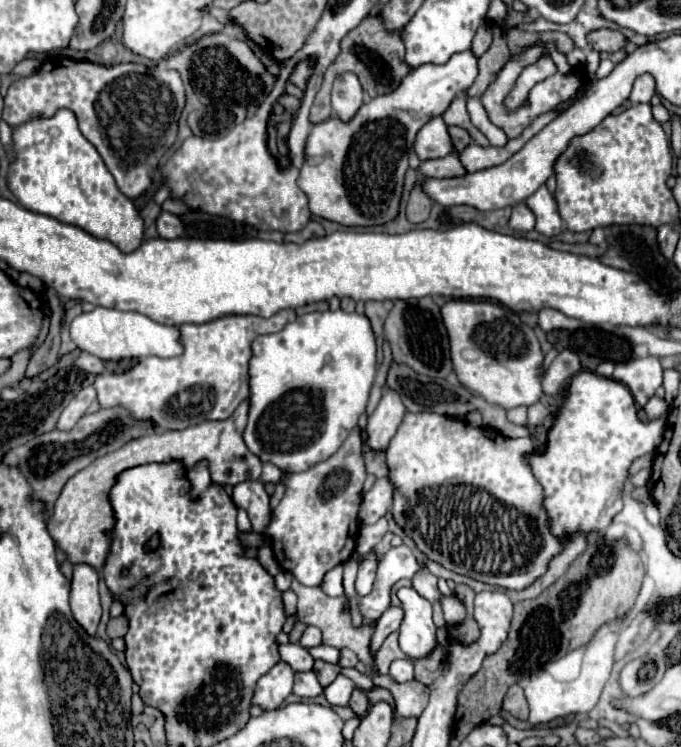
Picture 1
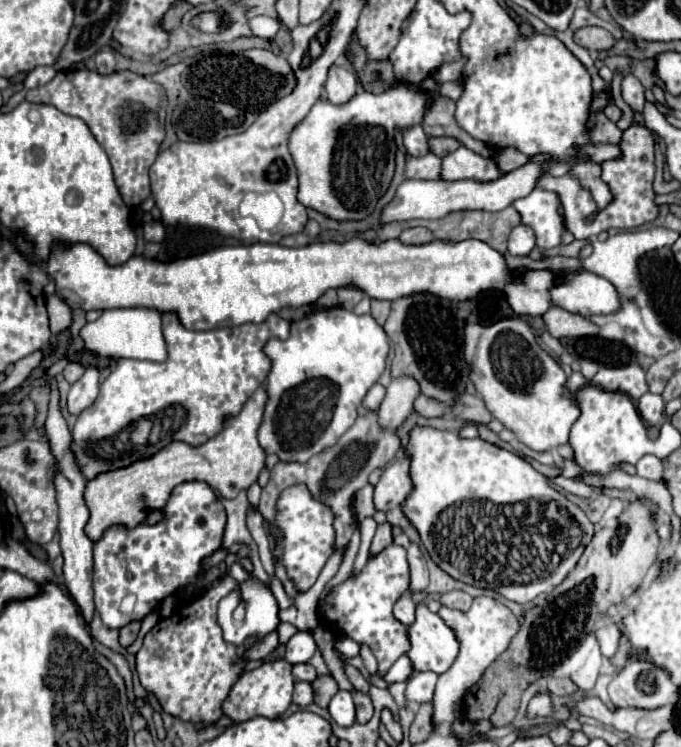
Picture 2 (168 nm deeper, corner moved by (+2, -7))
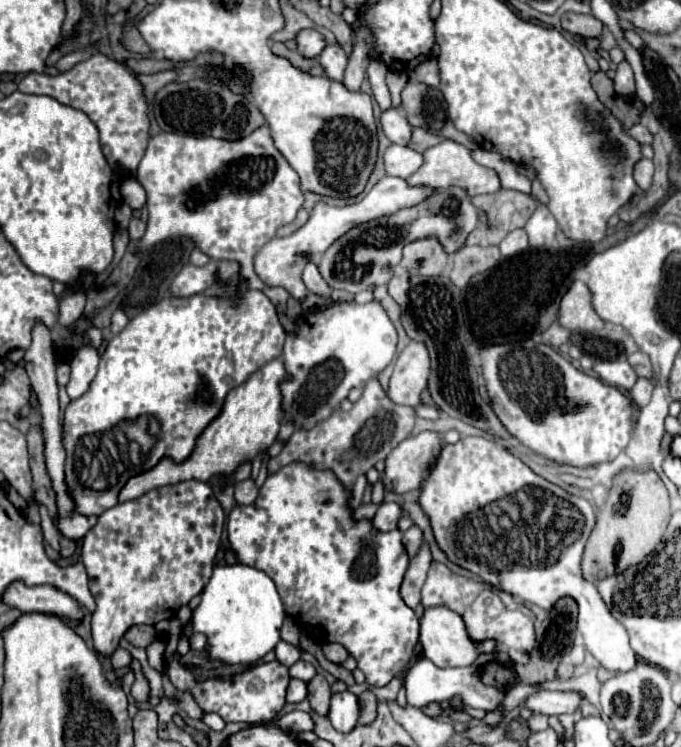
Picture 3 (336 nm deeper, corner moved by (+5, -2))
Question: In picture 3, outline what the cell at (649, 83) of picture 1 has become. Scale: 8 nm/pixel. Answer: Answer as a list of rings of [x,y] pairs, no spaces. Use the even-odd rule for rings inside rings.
[[[626,60],[618,64],[614,88],[616,88],[618,94],[634,94],[634,74],[632,74],[632,68]]]

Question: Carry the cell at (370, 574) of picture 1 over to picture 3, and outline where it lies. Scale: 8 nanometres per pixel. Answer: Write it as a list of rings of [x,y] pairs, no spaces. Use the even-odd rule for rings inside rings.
[[[382,502],[376,516],[372,518],[372,524],[378,530],[394,530],[400,516],[402,516],[402,508],[398,502]]]

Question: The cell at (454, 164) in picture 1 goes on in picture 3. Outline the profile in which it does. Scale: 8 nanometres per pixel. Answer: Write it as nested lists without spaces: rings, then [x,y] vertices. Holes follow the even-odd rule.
[[[390,144],[384,152],[384,168],[388,176],[406,178],[408,174],[414,174],[420,168],[420,162],[422,162],[422,154],[410,150],[408,146]]]

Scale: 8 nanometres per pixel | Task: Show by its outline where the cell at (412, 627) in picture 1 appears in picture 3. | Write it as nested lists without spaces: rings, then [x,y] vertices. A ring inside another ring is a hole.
[[[444,606],[428,608],[424,612],[424,616],[420,618],[420,642],[424,648],[424,656],[430,658],[440,668],[470,666],[480,654],[488,654],[488,652],[496,650],[496,640],[474,642],[464,628],[464,620],[456,612],[444,608]]]

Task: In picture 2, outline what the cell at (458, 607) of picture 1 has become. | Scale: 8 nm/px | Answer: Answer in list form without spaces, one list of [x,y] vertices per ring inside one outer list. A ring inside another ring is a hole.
[[[475,597],[473,605],[467,613],[449,609],[449,607],[441,607],[439,617],[455,633],[455,639],[459,641],[459,655],[457,655],[455,663],[451,665],[451,669],[447,669],[443,675],[439,675],[439,681],[435,687],[433,717],[431,717],[435,731],[439,731],[443,725],[451,725],[455,721],[455,713],[457,713],[457,707],[459,707],[465,691],[469,687],[473,687],[481,679],[483,671],[509,647],[511,637],[519,629],[517,617],[503,603],[499,603],[491,597]]]

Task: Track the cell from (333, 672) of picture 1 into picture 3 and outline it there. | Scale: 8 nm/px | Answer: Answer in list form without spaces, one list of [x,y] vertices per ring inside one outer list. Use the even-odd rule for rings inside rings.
[[[314,676],[312,682],[308,682],[308,700],[310,700],[310,706],[316,714],[320,716],[326,716],[328,714],[328,708],[330,708],[330,684],[326,682],[324,676]]]

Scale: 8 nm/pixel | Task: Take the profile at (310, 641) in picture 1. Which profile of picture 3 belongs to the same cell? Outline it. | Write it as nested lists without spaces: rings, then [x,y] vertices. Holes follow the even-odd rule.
[[[284,640],[276,646],[274,652],[276,652],[276,660],[278,660],[280,664],[288,666],[288,668],[300,660],[300,652],[298,652],[294,646],[290,646],[288,642],[284,642]]]

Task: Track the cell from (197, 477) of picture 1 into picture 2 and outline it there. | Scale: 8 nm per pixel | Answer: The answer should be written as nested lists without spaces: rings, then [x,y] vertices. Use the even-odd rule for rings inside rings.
[[[187,481],[175,487],[163,513],[163,523],[157,523],[155,527],[143,523],[131,531],[125,527],[111,527],[93,545],[95,607],[107,627],[121,629],[135,619],[143,619],[155,603],[179,587],[197,581],[201,559],[221,545],[225,509],[207,483]],[[127,597],[131,597],[133,607],[123,609],[123,599]]]

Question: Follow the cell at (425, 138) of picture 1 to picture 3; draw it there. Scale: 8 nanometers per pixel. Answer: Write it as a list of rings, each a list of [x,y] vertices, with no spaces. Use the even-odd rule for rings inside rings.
[[[398,108],[384,110],[382,116],[380,116],[380,126],[382,126],[382,130],[384,130],[384,134],[388,136],[390,142],[402,144],[402,146],[406,146],[410,142],[412,126],[404,118],[402,110],[398,110]]]

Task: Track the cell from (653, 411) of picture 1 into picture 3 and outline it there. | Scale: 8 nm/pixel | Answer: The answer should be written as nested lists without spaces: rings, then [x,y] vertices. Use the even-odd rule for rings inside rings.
[[[638,378],[634,388],[630,390],[630,396],[634,400],[634,404],[640,408],[640,406],[646,406],[650,402],[650,396],[652,396],[652,388],[654,388],[654,382],[648,380],[648,378]]]

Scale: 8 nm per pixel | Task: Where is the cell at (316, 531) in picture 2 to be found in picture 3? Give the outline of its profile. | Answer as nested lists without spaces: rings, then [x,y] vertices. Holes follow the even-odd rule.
[[[292,462],[284,468],[280,468],[278,472],[270,474],[266,478],[266,482],[262,484],[260,488],[260,494],[256,498],[254,504],[250,506],[236,506],[230,514],[228,514],[228,522],[226,522],[226,532],[228,532],[228,542],[236,554],[236,560],[240,564],[246,564],[246,566],[256,566],[258,570],[266,572],[274,582],[276,582],[276,588],[278,588],[278,594],[284,602],[284,608],[286,608],[286,614],[298,622],[306,632],[310,632],[316,640],[322,640],[322,642],[338,642],[342,644],[350,656],[356,658],[358,662],[358,668],[364,672],[366,676],[366,684],[368,686],[386,686],[392,678],[400,676],[402,670],[408,666],[410,658],[412,658],[412,652],[414,652],[414,646],[418,642],[418,632],[420,632],[420,624],[418,624],[418,616],[414,614],[414,610],[410,606],[406,606],[406,602],[402,600],[400,596],[400,584],[404,580],[404,572],[408,568],[408,554],[404,550],[404,544],[402,544],[402,532],[396,528],[396,530],[390,530],[390,532],[380,532],[372,526],[370,520],[354,520],[354,512],[350,508],[350,500],[352,500],[352,492],[344,488],[344,484],[338,480],[338,476],[332,472],[332,470],[316,470],[312,468],[310,464],[306,462]]]

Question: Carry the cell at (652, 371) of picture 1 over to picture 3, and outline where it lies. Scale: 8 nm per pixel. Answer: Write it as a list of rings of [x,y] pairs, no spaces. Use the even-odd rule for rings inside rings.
[[[598,360],[594,370],[604,382],[620,390],[630,390],[638,378],[626,360]]]

